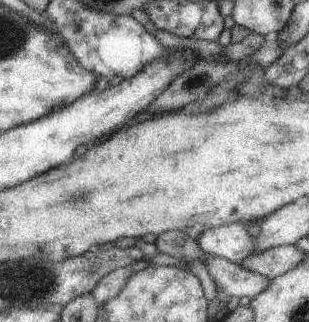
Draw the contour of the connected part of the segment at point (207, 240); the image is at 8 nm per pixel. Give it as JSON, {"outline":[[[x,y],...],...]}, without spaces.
{"outline":[[[238,221],[206,228],[196,240],[206,255],[220,257],[239,265],[255,252],[255,240],[248,233],[248,225]]]}

